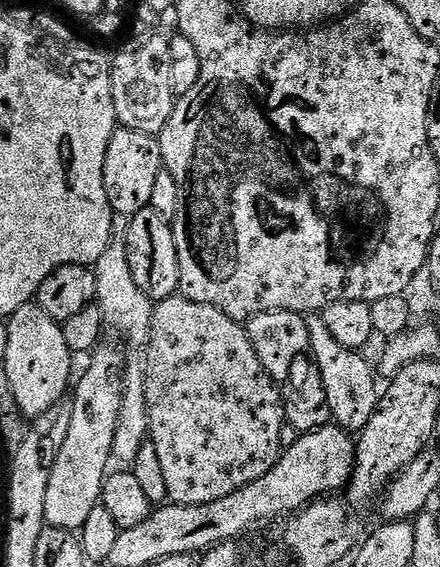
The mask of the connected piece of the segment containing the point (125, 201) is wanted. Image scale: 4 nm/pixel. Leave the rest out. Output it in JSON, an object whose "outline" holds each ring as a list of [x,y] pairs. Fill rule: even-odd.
{"outline":[[[120,128],[112,135],[112,144],[108,147],[108,157],[104,163],[104,181],[106,194],[117,217],[131,218],[149,207],[154,198],[154,182],[164,168],[164,159],[160,153],[160,141],[157,137],[147,136],[129,128]]]}

